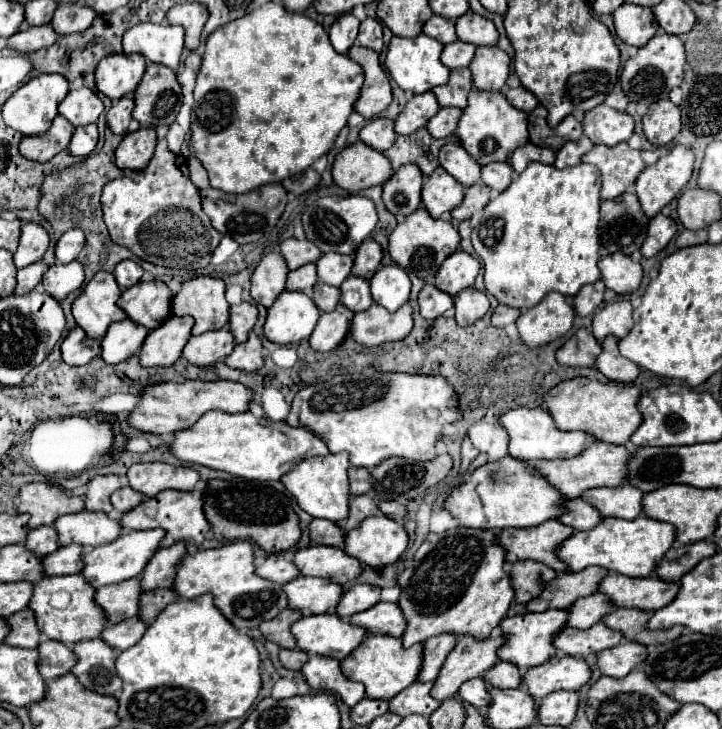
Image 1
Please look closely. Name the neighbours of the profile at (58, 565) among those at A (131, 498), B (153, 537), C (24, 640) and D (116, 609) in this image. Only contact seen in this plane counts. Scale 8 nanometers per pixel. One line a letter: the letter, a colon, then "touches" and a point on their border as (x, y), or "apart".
A: apart
B: touches (83, 561)
C: apart
D: apart

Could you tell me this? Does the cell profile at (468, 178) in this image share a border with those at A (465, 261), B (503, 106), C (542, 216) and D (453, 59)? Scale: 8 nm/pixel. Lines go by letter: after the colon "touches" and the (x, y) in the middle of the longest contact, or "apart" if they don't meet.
A: apart
B: touches (468, 154)
C: apart
D: apart

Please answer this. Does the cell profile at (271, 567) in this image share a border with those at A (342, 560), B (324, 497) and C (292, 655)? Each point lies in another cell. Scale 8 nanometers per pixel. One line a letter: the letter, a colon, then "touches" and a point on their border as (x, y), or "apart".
A: touches (297, 567)
B: apart
C: apart

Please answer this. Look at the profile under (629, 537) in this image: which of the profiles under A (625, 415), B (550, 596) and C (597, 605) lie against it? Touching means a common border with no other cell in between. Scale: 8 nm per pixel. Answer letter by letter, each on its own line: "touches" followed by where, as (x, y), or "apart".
A: apart
B: touches (589, 566)
C: apart

